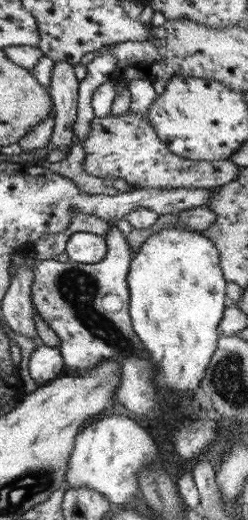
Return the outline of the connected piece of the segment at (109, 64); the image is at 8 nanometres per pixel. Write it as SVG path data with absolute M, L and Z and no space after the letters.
M110 52L94 57L86 65L85 78L79 82L78 112L73 126L75 136L83 142L89 134L90 122L95 118L92 107L92 96L95 89L105 82L109 82L111 73L116 69L117 58Z

